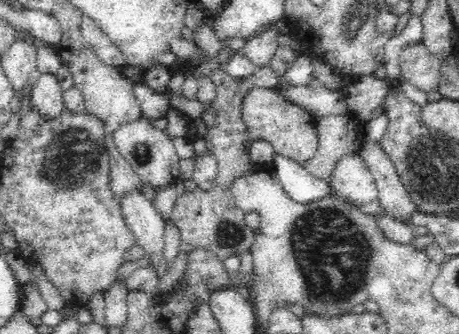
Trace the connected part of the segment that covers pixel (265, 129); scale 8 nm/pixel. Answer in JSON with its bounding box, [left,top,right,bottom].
[241,87,317,165]

